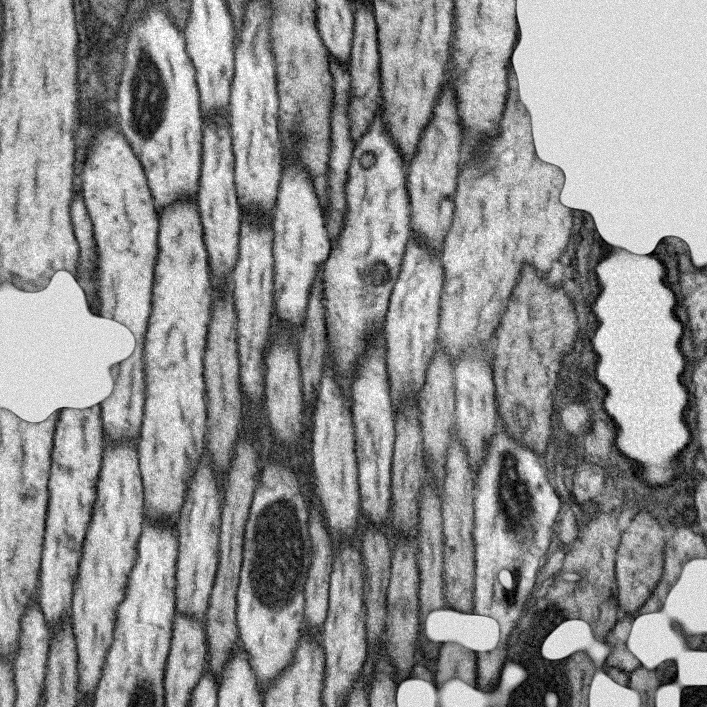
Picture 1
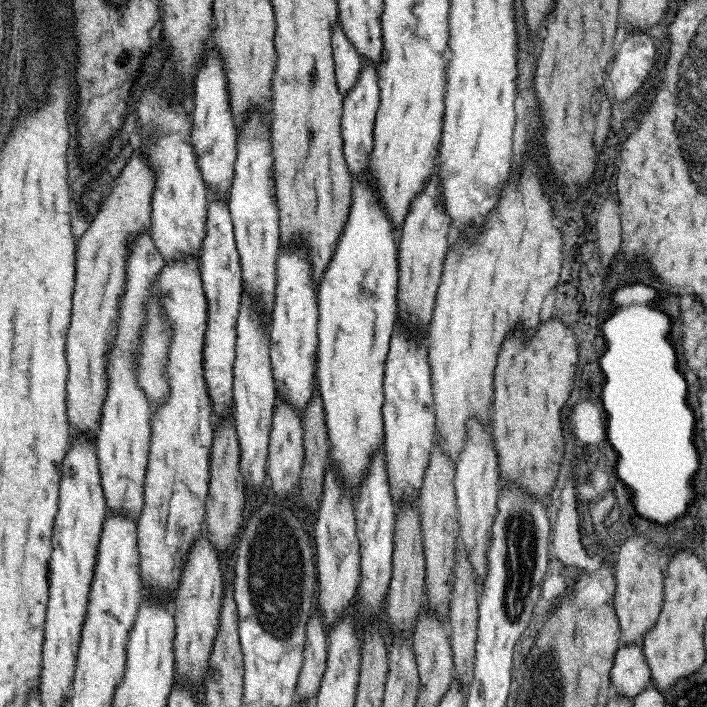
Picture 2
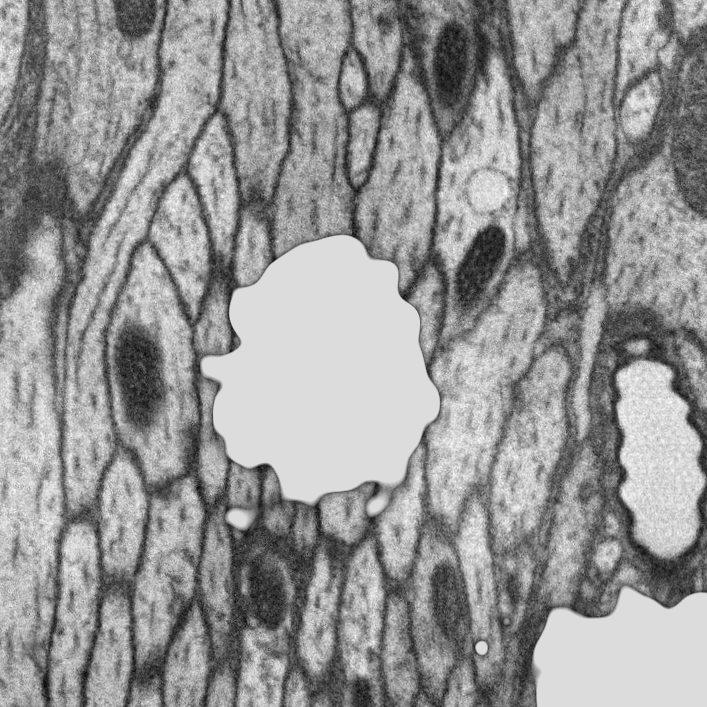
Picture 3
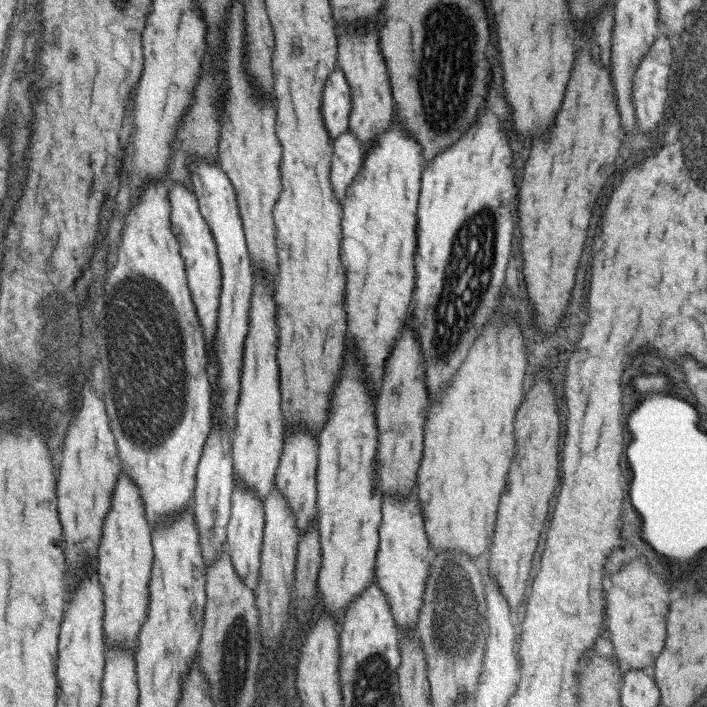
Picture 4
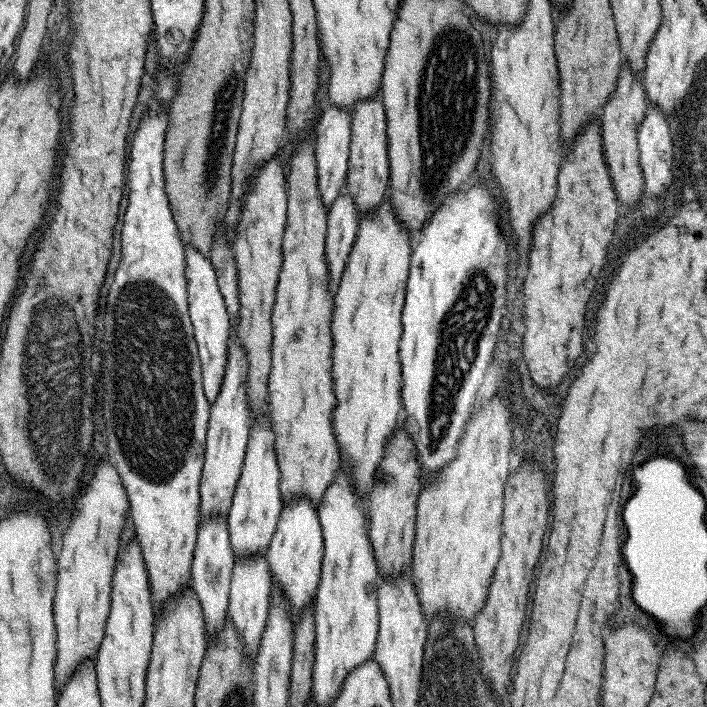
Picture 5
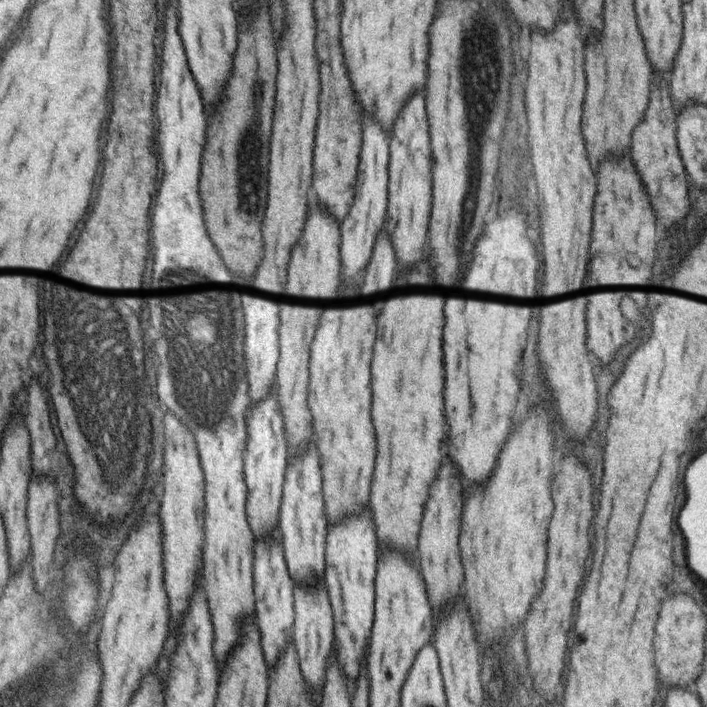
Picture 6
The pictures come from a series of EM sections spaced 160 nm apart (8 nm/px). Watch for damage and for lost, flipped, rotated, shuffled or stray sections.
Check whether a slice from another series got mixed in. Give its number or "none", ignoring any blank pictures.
none

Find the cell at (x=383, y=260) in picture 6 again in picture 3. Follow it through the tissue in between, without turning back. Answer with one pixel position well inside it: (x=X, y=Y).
(x=363, y=122)

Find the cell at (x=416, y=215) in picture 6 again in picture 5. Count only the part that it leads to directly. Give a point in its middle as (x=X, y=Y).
(x=367, y=180)

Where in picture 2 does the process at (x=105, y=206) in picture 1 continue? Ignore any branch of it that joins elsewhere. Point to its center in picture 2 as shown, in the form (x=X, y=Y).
(x=122, y=445)

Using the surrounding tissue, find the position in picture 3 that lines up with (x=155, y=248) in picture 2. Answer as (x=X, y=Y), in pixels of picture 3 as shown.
(x=152, y=240)

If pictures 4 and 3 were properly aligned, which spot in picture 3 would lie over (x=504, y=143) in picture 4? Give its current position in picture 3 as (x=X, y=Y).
(x=509, y=169)

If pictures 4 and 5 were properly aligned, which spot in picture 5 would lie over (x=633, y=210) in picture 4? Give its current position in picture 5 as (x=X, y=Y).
(x=638, y=238)

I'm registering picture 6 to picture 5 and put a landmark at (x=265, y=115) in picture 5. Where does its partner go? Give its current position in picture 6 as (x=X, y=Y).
(x=298, y=95)

